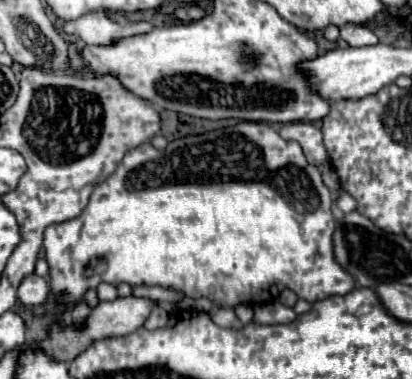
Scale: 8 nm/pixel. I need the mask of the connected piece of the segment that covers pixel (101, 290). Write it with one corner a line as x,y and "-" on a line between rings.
102,283
102,285
98,285
98,299
100,301
114,301
116,297
118,297
118,293
116,293
116,285
110,285
110,283

